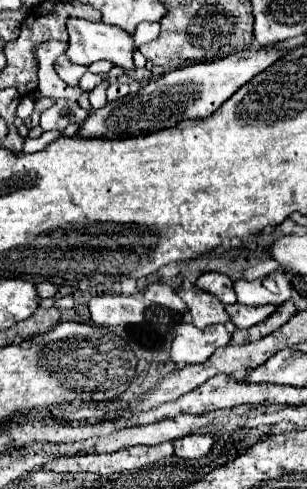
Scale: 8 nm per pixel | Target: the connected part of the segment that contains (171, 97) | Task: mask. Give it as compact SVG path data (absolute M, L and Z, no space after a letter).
M277 48L241 50L213 62L203 62L203 64L193 64L191 68L173 70L167 76L161 76L159 80L153 80L147 86L139 88L137 92L127 94L127 98L113 100L105 108L91 112L79 136L105 138L105 140L133 138L133 136L145 136L163 128L171 128L183 120L207 118L217 108L221 108L221 104L229 100L243 84L247 84L259 72L263 72L273 62L277 62L283 54L285 50L277 50Z

